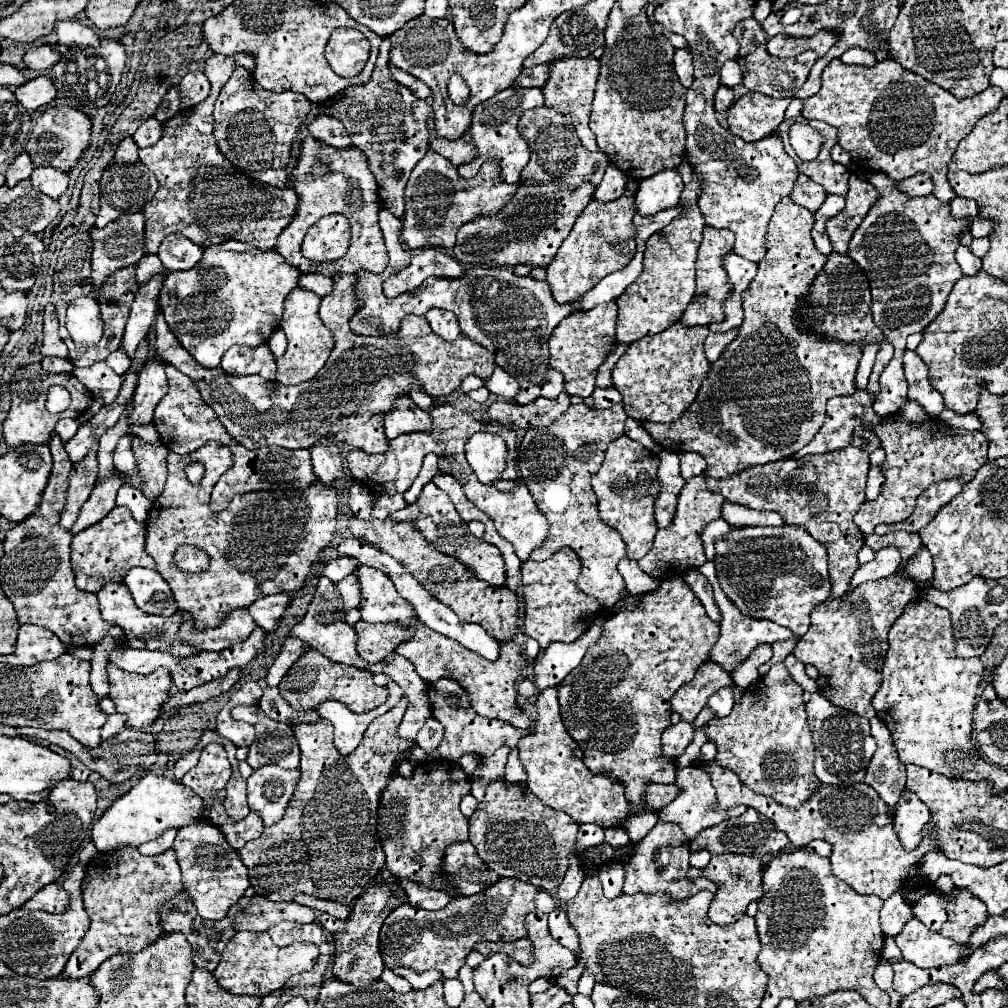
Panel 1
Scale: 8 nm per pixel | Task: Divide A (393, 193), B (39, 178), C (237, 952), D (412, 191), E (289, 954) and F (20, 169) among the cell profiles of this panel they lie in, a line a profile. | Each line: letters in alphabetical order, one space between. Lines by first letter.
A
B
C E
D
F

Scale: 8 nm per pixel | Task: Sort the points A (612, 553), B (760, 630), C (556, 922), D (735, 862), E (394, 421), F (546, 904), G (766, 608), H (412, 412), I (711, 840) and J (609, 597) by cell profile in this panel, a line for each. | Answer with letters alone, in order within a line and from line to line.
A J
B
C
D
E H
F
G
I

